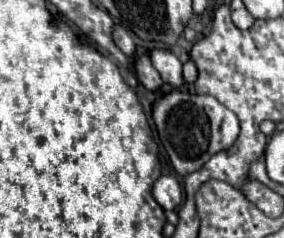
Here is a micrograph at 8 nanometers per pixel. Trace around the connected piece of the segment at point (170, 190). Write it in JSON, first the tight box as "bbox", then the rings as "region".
{"bbox":[153,176,183,210],"region":[[[161,176],[153,186],[153,194],[163,210],[177,210],[183,200],[183,188],[173,176]]]}

